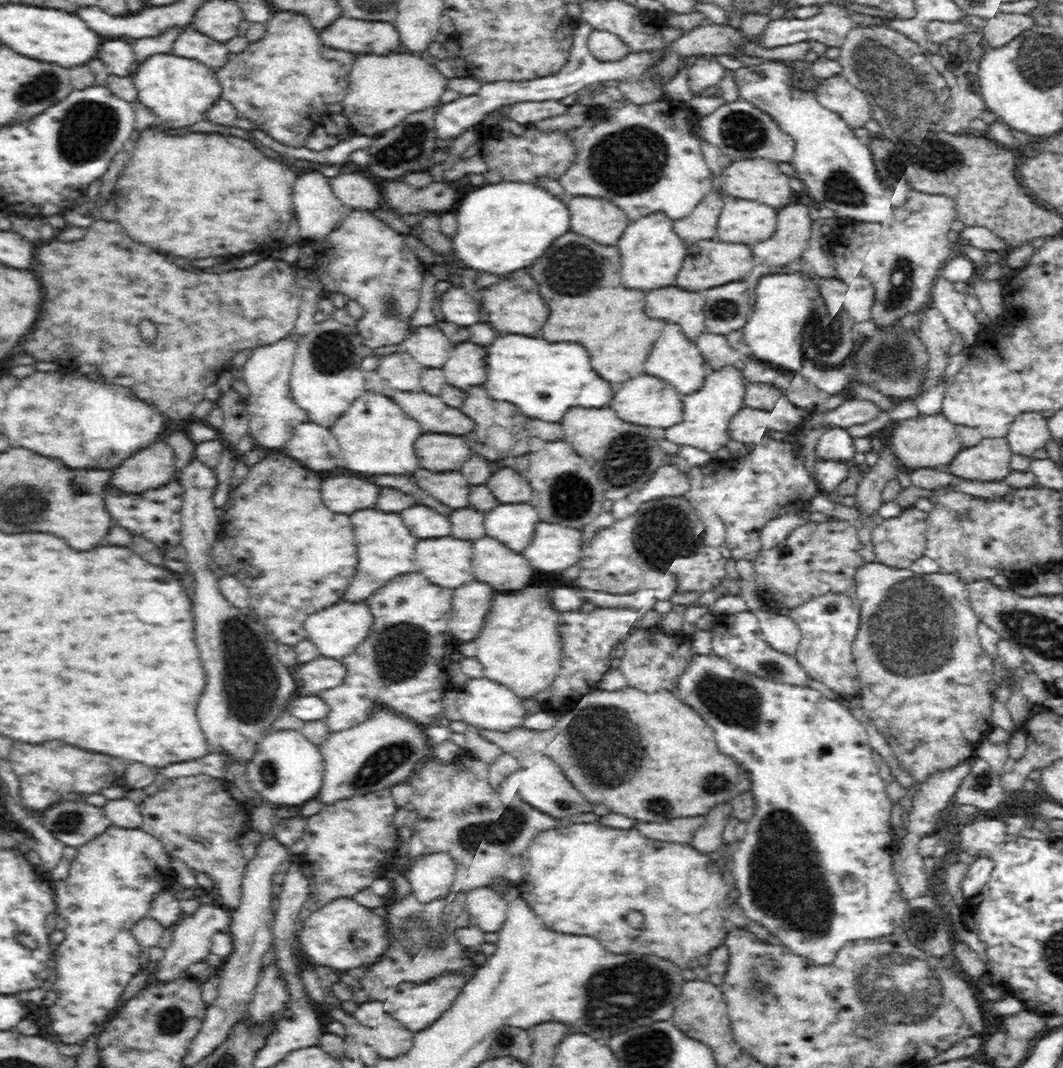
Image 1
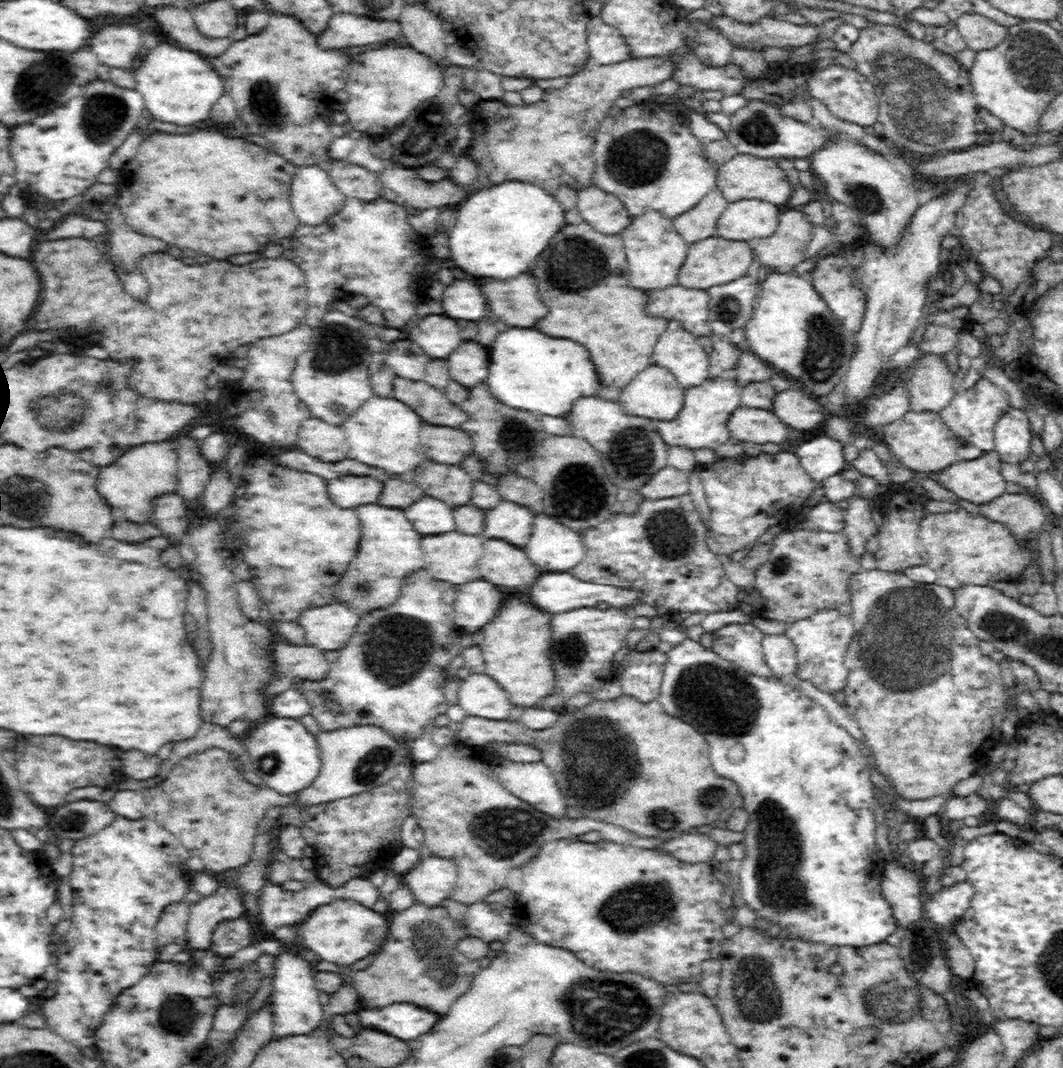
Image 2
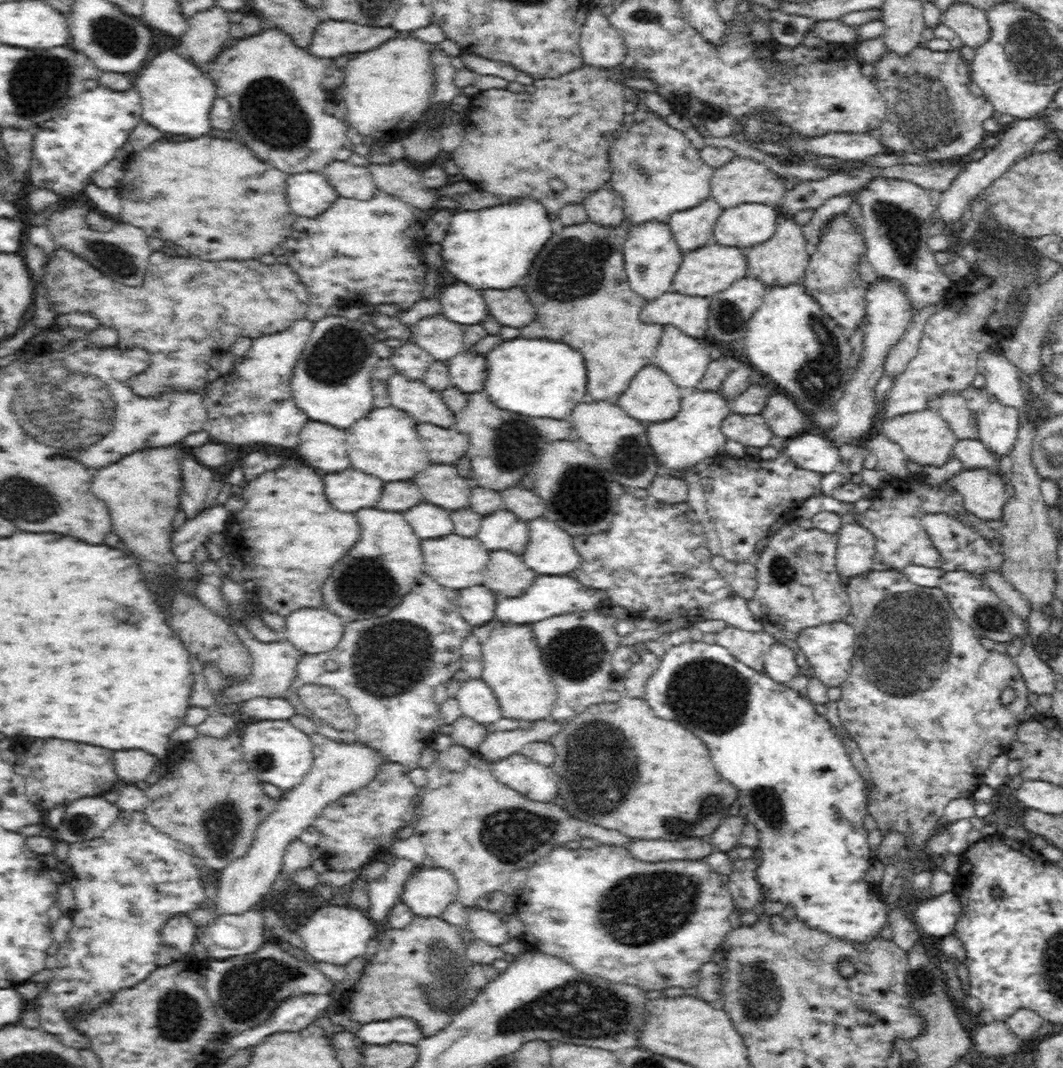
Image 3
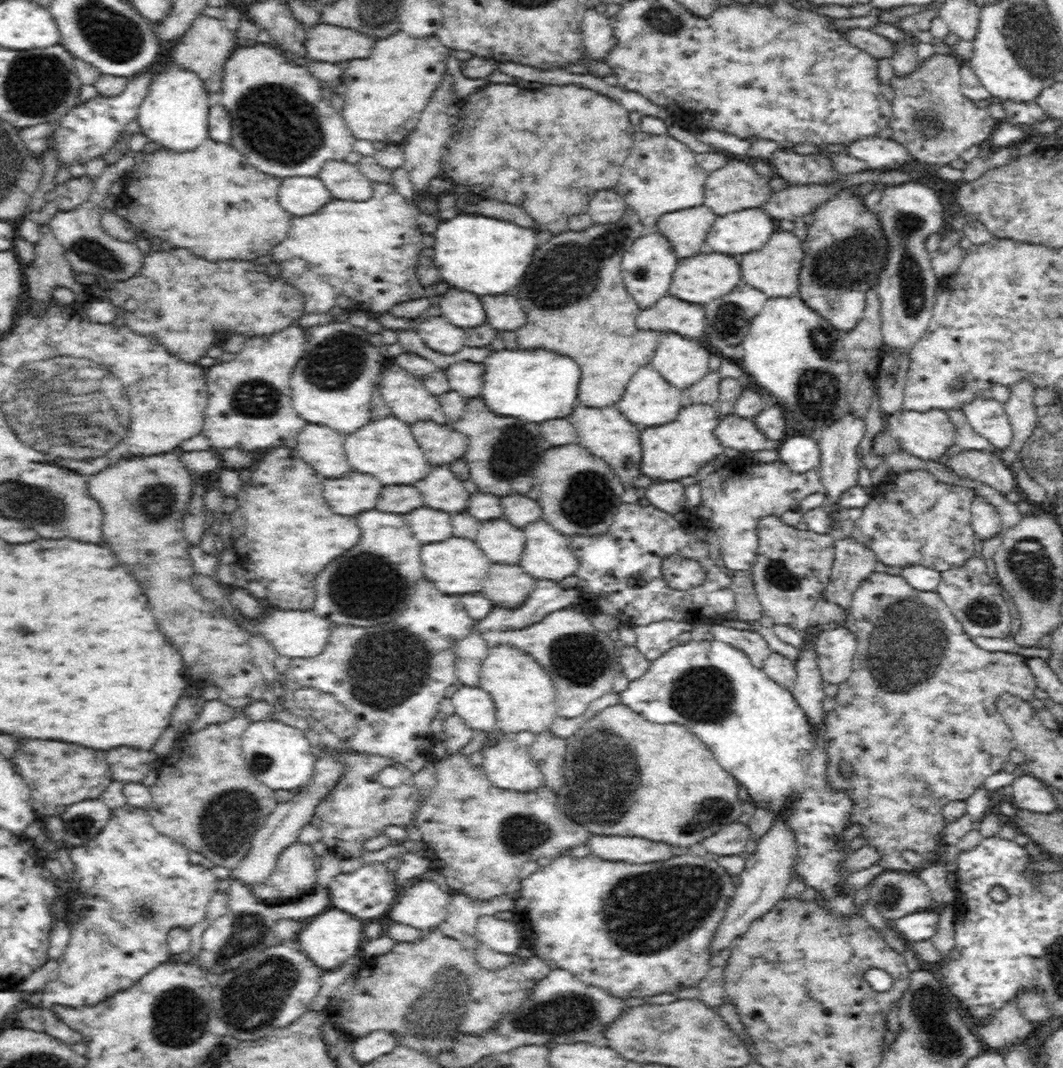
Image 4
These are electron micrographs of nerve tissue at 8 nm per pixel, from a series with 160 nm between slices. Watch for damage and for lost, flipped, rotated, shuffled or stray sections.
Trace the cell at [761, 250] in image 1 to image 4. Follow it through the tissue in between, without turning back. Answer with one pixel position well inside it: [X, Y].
[773, 270]

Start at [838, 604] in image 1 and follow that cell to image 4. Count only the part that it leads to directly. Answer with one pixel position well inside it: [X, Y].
[837, 647]

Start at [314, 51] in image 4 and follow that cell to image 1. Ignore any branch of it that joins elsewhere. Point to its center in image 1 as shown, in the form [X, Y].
[349, 36]

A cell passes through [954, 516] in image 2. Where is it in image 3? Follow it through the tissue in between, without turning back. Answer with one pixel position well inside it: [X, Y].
[965, 549]

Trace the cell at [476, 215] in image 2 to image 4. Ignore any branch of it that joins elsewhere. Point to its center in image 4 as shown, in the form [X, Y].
[482, 256]

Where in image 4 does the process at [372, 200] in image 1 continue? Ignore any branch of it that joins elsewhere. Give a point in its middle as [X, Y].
[344, 181]

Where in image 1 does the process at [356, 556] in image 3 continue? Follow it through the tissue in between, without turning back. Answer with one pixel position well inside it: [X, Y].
[386, 550]

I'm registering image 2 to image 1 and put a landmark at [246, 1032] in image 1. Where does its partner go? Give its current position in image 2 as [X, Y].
[251, 1023]

